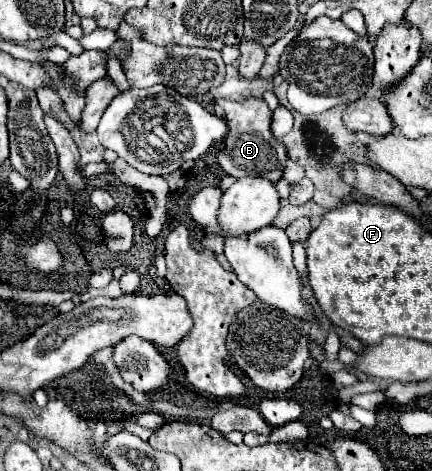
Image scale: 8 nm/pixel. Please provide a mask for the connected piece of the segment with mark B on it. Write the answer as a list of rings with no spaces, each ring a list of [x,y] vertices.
[[[247,98],[243,102],[221,100],[219,104],[225,110],[225,120],[229,126],[223,148],[217,154],[217,162],[221,164],[221,168],[235,178],[263,176],[271,182],[279,182],[283,178],[283,170],[289,158],[285,146],[279,144],[271,132],[271,110],[263,102],[263,98]]]

